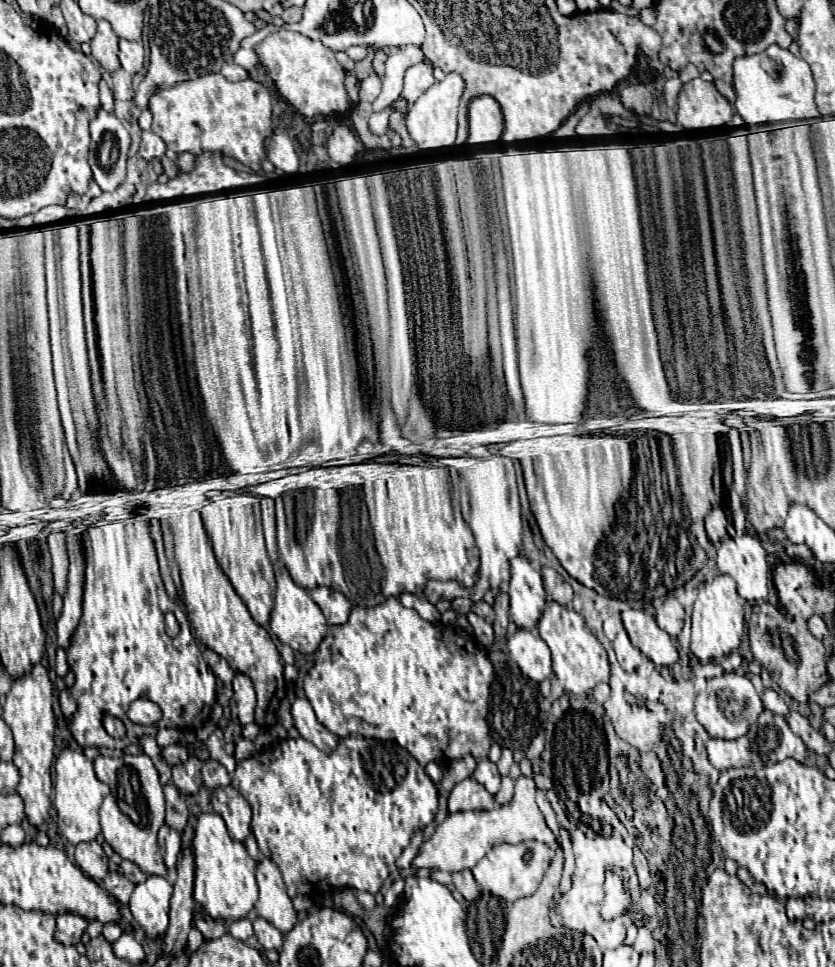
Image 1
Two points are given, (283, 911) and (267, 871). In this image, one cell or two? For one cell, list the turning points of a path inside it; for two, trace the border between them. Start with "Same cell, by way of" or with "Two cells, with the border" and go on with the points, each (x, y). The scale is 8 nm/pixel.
Same cell, by way of (280, 901)

